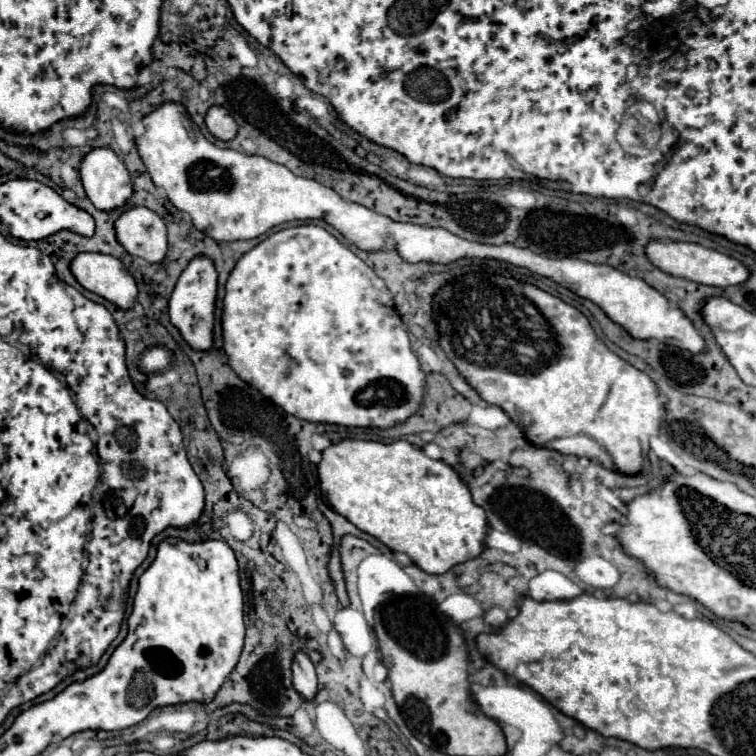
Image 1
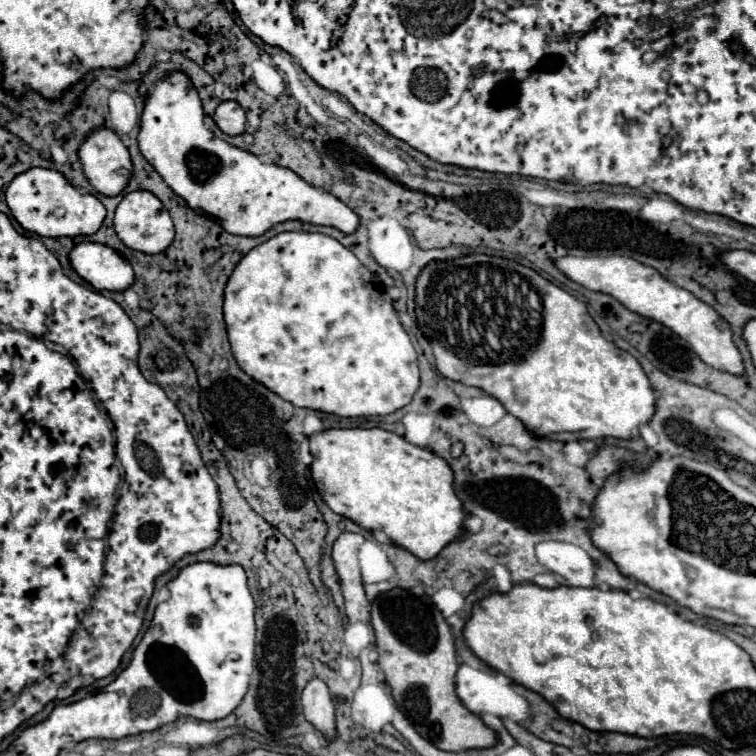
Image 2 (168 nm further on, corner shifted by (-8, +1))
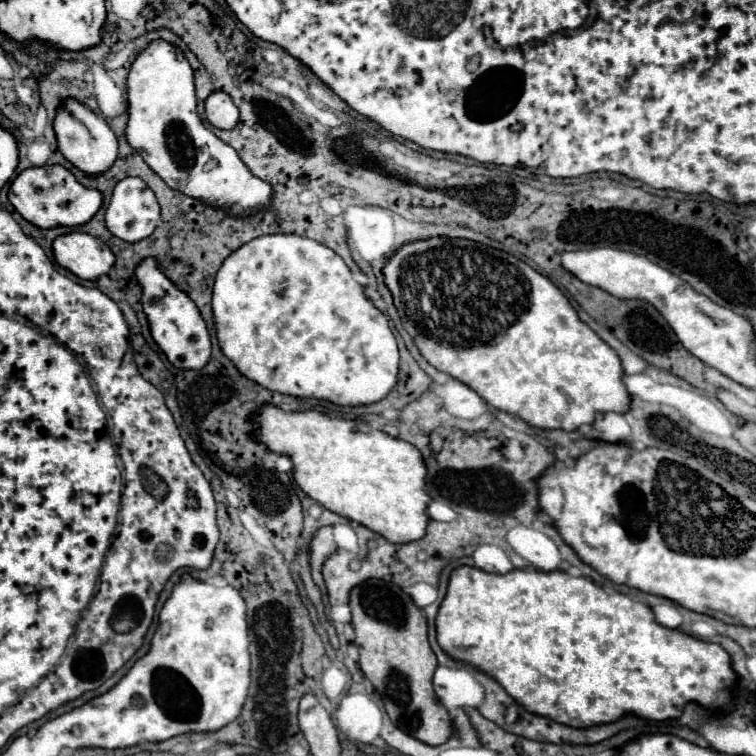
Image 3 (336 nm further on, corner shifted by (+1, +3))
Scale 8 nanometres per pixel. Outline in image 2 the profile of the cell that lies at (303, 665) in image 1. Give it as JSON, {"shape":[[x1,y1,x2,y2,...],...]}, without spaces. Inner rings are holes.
{"shape":[[314,678,306,684,302,692,302,714,306,720,324,734,326,740,336,738,336,716,334,716,334,702,330,698,328,686]]}

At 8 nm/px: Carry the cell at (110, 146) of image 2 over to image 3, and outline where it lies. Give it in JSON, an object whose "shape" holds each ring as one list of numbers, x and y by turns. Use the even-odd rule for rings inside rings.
{"shape":[[65,100,57,112,53,126,55,126,61,154,81,172,85,172,89,176,101,176,115,164,115,160,117,160,117,138,115,138,113,130,107,126,105,118,91,112,83,104,79,104,75,100]]}

